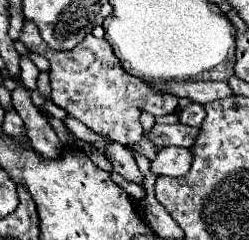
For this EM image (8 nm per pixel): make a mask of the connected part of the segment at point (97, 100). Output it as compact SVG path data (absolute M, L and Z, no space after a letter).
M25 22L19 40L25 44L27 50L37 52L45 56L51 64L51 100L67 110L73 118L81 120L85 126L89 126L93 132L107 134L111 140L133 146L141 140L141 122L139 112L151 112L153 116L169 114L177 108L177 96L175 94L163 94L157 92L151 84L147 84L141 78L135 78L123 70L119 60L115 58L109 42L105 38L95 38L93 34L87 34L79 46L75 46L69 52L57 52L43 42L39 28L35 22Z

